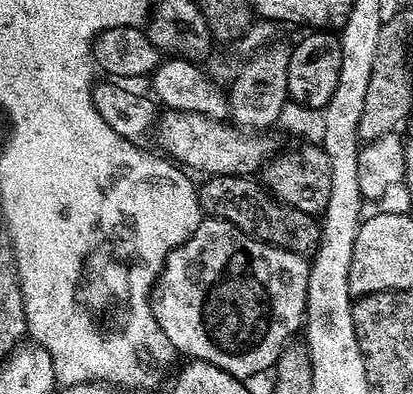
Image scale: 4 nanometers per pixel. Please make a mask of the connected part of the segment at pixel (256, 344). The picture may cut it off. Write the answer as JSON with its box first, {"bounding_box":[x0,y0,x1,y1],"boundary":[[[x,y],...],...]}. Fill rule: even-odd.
{"bounding_box":[154,219,310,378],"boundary":[[[203,219],[198,229],[193,232],[184,243],[173,248],[162,266],[160,283],[156,288],[156,303],[154,304],[154,316],[158,320],[160,330],[168,334],[168,342],[172,342],[175,353],[186,355],[186,358],[212,362],[212,366],[220,366],[228,374],[239,378],[254,376],[257,372],[268,373],[275,367],[278,355],[282,348],[295,335],[294,331],[301,329],[306,315],[306,295],[308,294],[308,274],[310,273],[310,260],[303,253],[289,252],[286,248],[277,248],[275,244],[266,244],[263,240],[256,240],[247,232],[242,232],[234,224],[227,220]]]}

